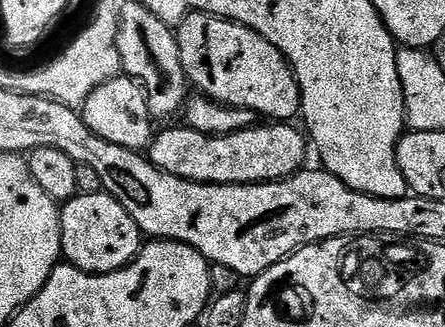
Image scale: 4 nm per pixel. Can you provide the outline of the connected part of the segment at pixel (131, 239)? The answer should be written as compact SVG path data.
M79 193L70 201L62 202L59 210L61 247L66 264L74 265L83 273L112 273L135 260L145 235L137 227L133 215L108 193L85 195Z

